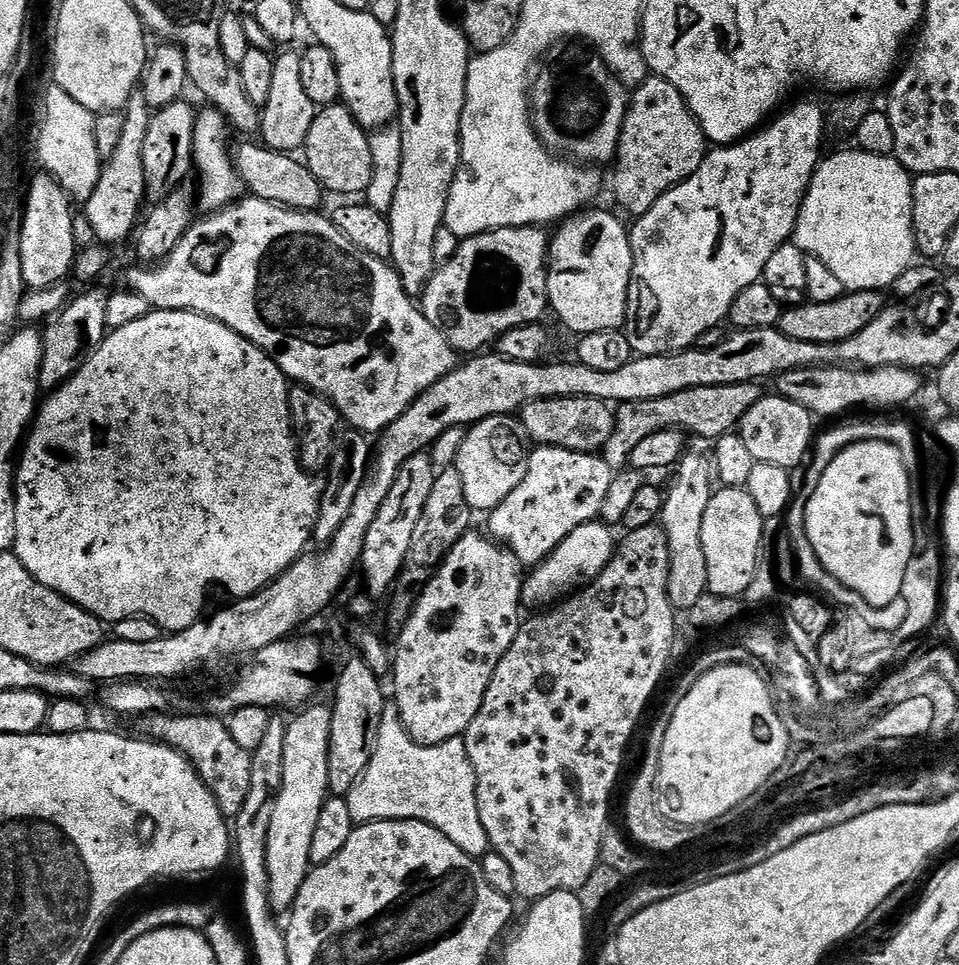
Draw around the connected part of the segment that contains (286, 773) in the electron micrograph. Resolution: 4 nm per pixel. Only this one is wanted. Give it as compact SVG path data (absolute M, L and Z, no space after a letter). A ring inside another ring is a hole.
M312 702L303 710L297 711L293 720L287 721L286 750L282 757L282 786L274 802L274 814L270 818L270 830L266 842L266 870L269 872L269 902L276 914L287 913L302 890L308 873L313 867L310 862L310 842L314 839L314 829L322 806L329 799L328 790L328 755L330 754L330 722L332 709L327 703Z

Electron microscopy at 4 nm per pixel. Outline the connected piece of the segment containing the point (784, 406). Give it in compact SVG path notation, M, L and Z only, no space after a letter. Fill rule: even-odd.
M779 394L771 395L761 395L760 400L754 406L750 406L750 410L746 410L738 429L738 435L742 438L742 442L746 442L746 450L754 454L758 464L770 462L770 466L782 466L789 470L796 470L800 463L801 465L805 463L809 455L808 447L811 444L813 447L814 417L811 412L798 406L798 402L788 400ZM804 455L806 455L805 460Z

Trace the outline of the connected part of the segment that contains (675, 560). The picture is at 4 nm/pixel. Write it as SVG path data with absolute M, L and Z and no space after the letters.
M691 452L681 456L679 464L675 465L676 481L672 489L667 489L664 509L659 518L670 550L668 597L676 610L698 606L698 602L708 592L706 554L702 551L702 514L706 514L706 506L714 491L714 472L709 461L707 464L698 453Z

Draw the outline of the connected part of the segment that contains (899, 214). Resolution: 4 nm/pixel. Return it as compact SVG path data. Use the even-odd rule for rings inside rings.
M859 150L825 155L816 166L816 173L812 175L808 193L800 207L794 243L806 254L826 262L845 286L895 285L896 279L912 267L917 255L916 235L912 229L913 179L913 173L900 165L895 155L879 156Z

